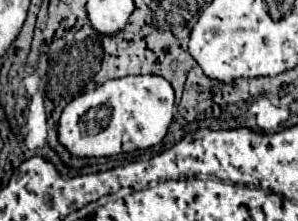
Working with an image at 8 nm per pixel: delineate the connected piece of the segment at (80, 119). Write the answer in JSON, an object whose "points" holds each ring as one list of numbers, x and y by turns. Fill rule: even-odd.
{"points":[[125,76,117,80,107,80,103,86,97,86,91,92,73,98,61,112,57,126,57,142,69,150,73,158,101,158,115,156,119,152,131,152,141,148,151,148,163,140,167,128,173,120,175,94,171,84,159,76]]}

